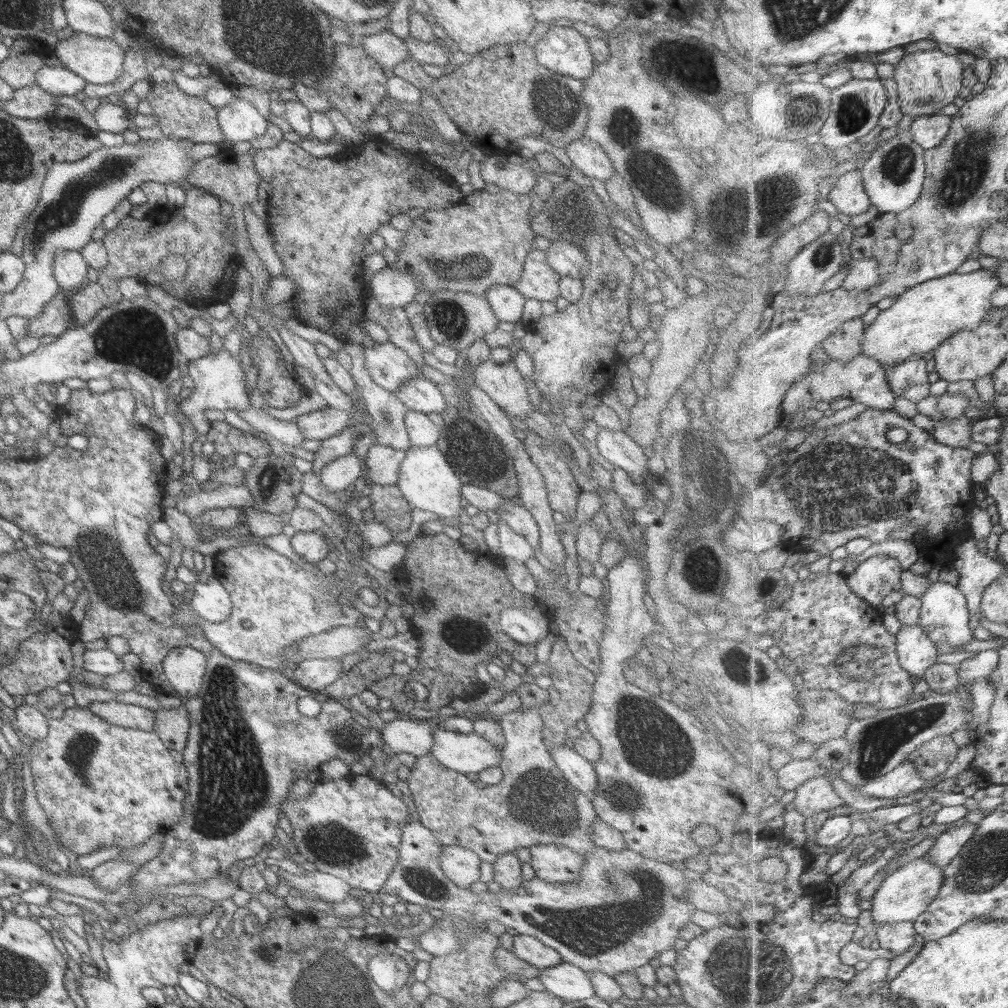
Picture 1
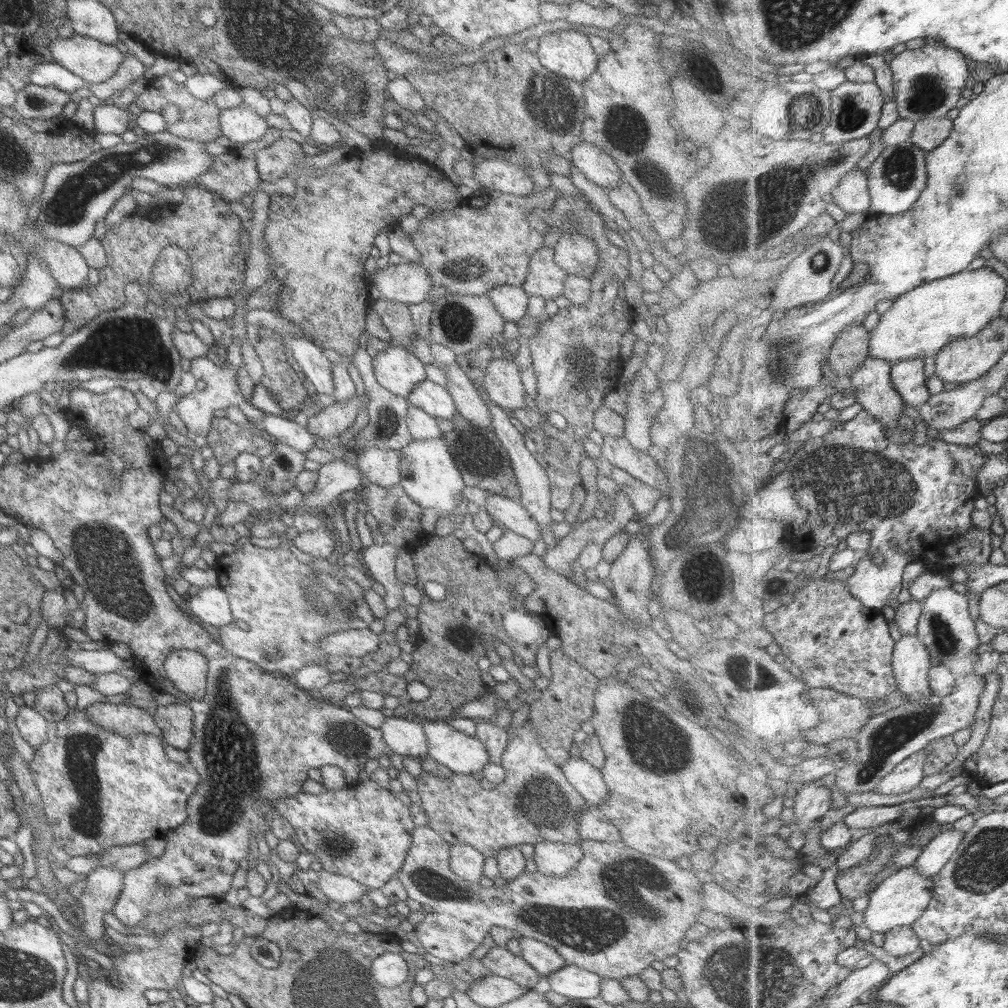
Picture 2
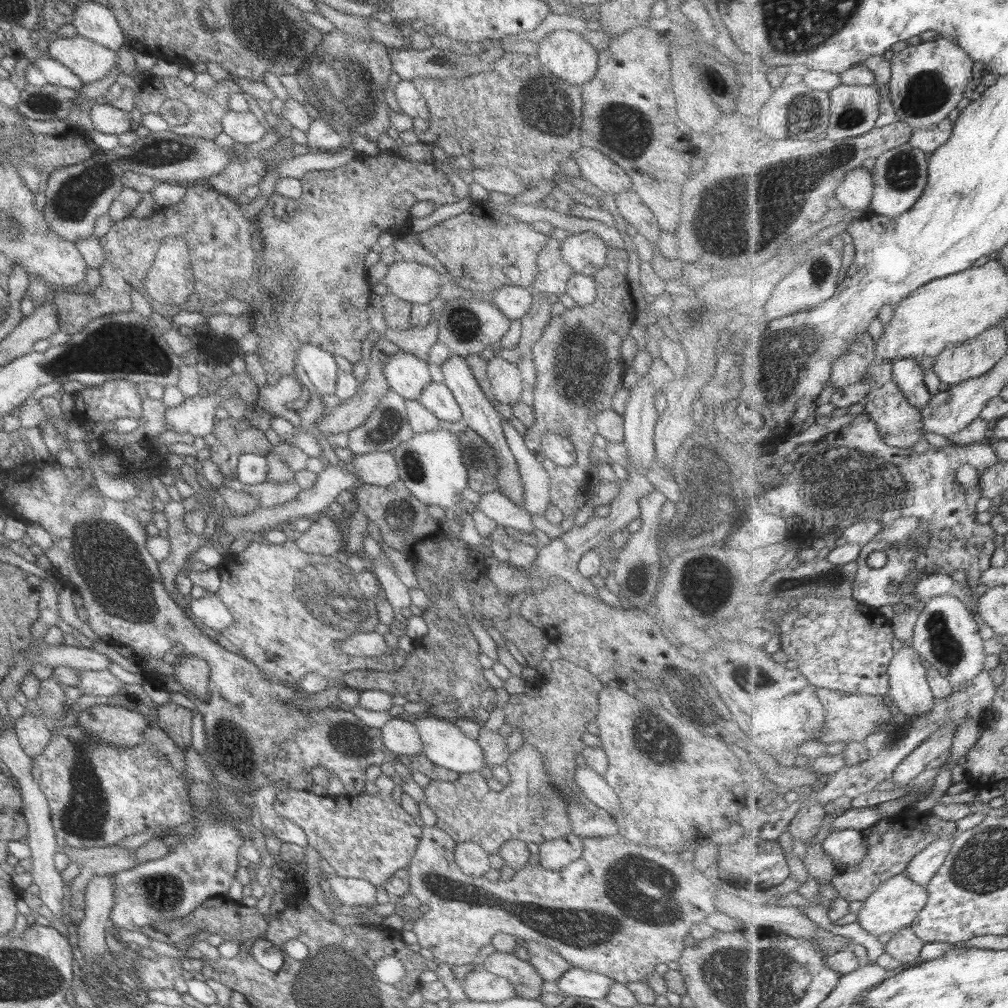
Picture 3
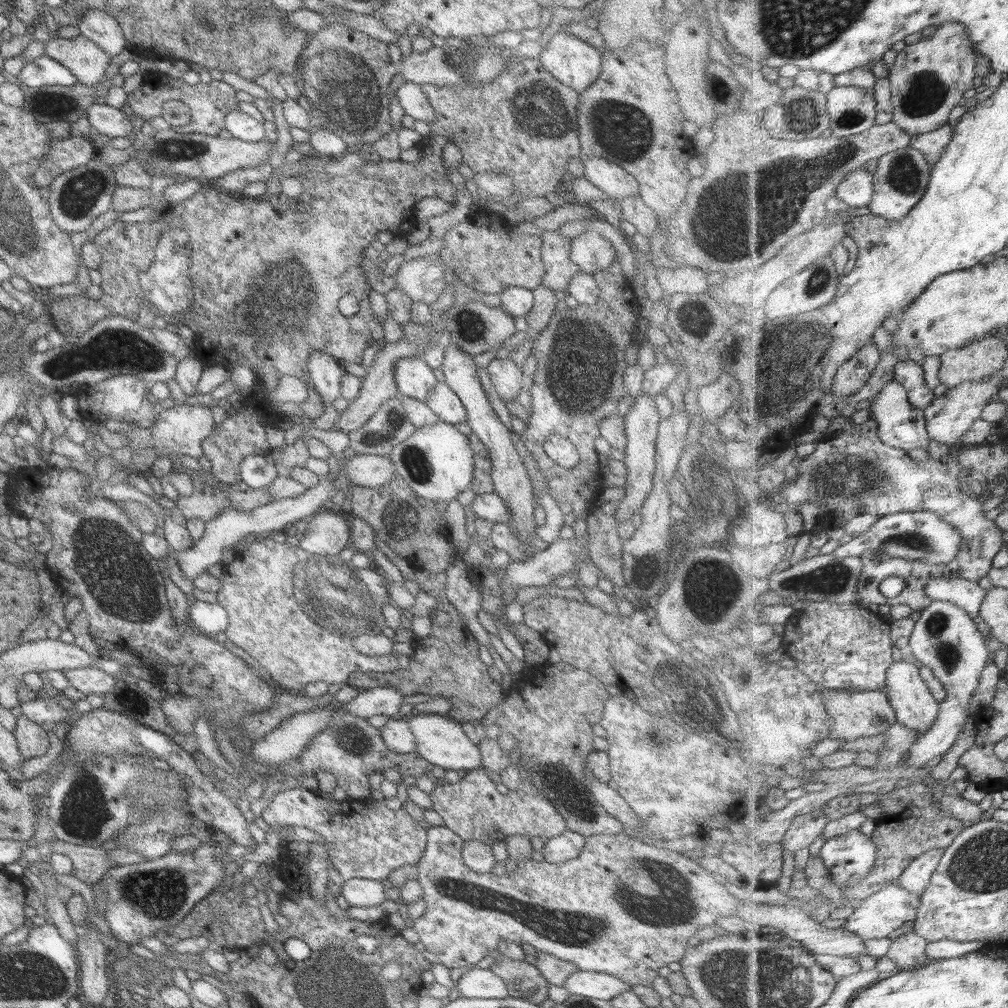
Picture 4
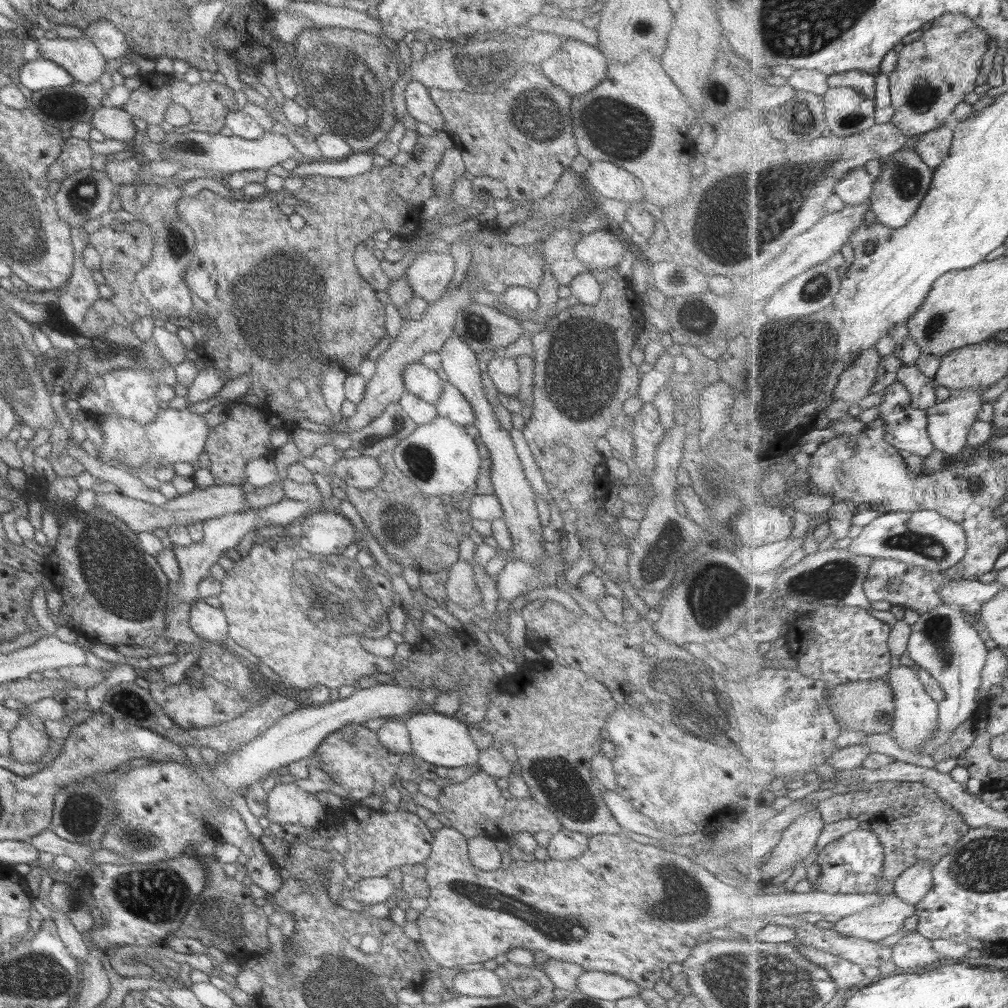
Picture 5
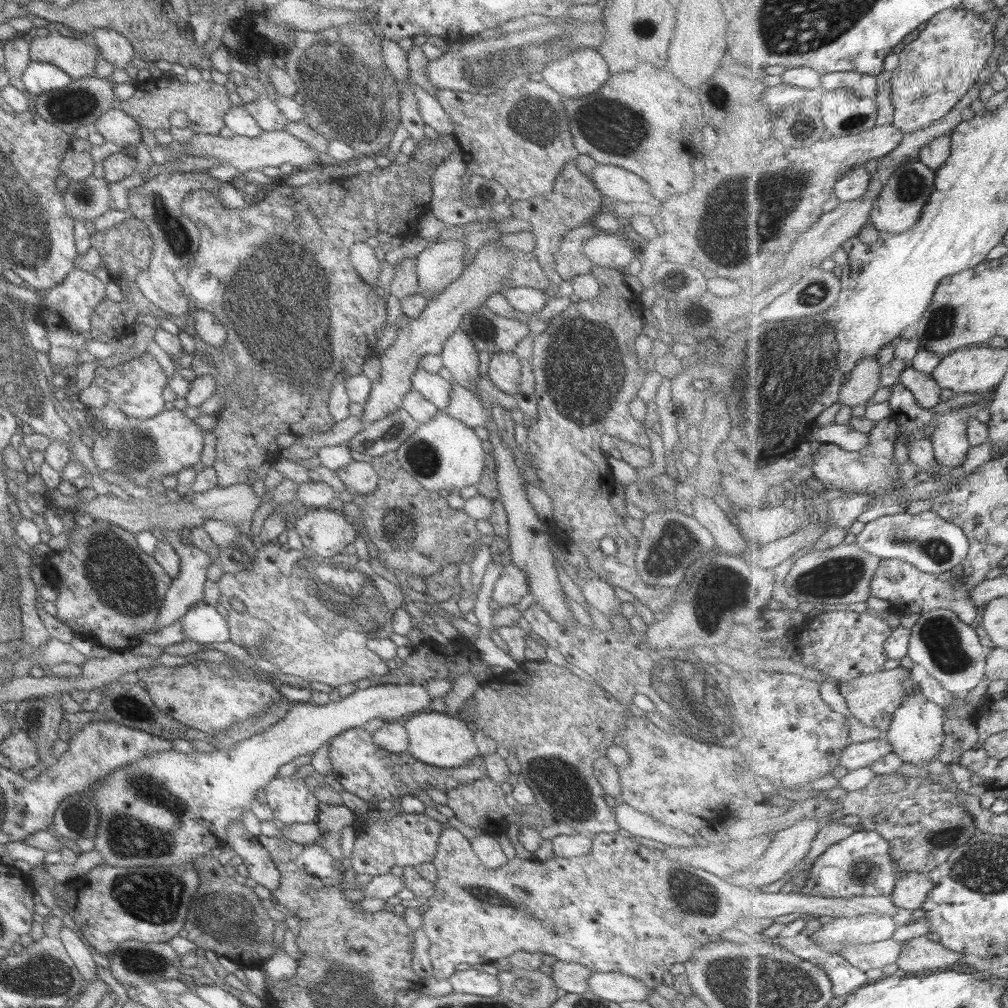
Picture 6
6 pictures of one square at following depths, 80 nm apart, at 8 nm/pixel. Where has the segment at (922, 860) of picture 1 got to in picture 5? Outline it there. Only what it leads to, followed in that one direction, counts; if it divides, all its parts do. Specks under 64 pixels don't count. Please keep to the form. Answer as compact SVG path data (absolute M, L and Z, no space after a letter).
M896 892L884 895L875 907L840 919L832 930L845 936L854 936L877 943L903 929L903 922L917 915L918 908L900 899Z

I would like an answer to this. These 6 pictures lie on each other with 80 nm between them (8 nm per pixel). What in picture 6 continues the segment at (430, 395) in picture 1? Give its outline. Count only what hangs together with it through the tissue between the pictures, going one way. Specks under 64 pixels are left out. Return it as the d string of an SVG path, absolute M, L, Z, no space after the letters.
M453 384L451 391L449 391L447 406L442 412L469 428L481 428L490 418L492 421L490 407L490 403L484 403L469 390Z

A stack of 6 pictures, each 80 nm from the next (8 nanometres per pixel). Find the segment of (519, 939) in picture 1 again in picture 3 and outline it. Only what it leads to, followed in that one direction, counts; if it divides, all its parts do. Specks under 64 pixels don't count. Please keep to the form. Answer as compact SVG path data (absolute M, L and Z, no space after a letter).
M525 942L525 948L529 955L529 961L527 962L536 970L536 973L543 981L555 983L560 975L572 967L556 952L540 944Z

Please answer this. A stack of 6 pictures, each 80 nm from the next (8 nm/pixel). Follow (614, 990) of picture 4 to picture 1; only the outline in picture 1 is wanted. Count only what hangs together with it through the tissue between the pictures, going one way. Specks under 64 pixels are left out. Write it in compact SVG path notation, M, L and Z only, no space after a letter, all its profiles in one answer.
M565 962L539 970L536 978L545 991L565 1003L583 1000L594 994L588 974Z

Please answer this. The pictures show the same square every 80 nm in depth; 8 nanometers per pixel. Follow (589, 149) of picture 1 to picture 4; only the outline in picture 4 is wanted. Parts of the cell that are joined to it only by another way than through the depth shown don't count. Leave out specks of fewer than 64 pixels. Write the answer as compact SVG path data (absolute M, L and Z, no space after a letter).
M600 156L581 157L585 180L609 198L625 198L637 194L637 181L616 164Z

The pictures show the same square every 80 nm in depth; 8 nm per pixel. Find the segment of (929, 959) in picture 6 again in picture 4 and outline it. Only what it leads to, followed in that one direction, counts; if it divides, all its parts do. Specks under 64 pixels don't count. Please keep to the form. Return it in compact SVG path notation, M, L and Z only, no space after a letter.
M912 930L893 939L885 955L897 964L897 970L915 970L936 961L927 954L929 943L926 938Z

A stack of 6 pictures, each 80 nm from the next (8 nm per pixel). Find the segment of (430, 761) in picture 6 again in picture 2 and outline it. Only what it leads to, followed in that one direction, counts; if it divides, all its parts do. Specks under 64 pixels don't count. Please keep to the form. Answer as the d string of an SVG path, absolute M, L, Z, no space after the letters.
M447 719L436 721L420 722L426 740L425 755L433 762L447 768L452 774L473 775L480 773L482 766L488 762L486 748L474 736L467 736L465 733L456 731L451 725L447 724Z

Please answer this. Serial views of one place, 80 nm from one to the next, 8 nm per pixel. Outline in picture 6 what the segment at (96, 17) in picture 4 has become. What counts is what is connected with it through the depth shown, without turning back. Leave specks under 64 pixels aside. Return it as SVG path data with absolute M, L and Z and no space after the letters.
M104 28L94 30L91 36L103 60L109 62L113 68L125 69L128 65L132 65L134 52L126 37Z

